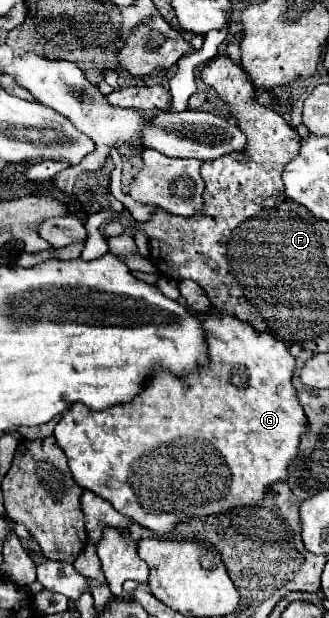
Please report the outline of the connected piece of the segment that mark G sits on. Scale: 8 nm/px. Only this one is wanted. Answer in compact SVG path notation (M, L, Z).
M212 310L212 312L204 314L202 320L206 326L210 356L214 360L210 364L208 372L196 372L196 376L184 376L184 380L176 380L170 372L156 372L156 376L152 376L152 384L148 384L148 388L144 388L144 392L140 394L140 400L136 400L136 404L124 404L124 406L116 406L116 408L106 408L100 412L92 412L90 408L84 408L82 404L72 404L72 408L62 416L62 420L54 428L54 436L68 456L68 464L70 464L70 472L74 476L74 482L84 490L96 492L98 496L108 500L120 514L134 518L138 524L154 530L156 534L168 534L168 532L176 530L176 526L180 522L186 522L190 518L220 516L220 514L226 514L234 508L252 506L258 500L262 500L266 496L266 492L272 488L272 484L288 482L288 468L300 452L302 434L308 432L308 418L304 416L302 404L298 404L300 402L298 392L292 386L296 358L290 354L288 346L284 346L284 342L276 340L270 334L256 334L250 324L240 322L230 312Z

